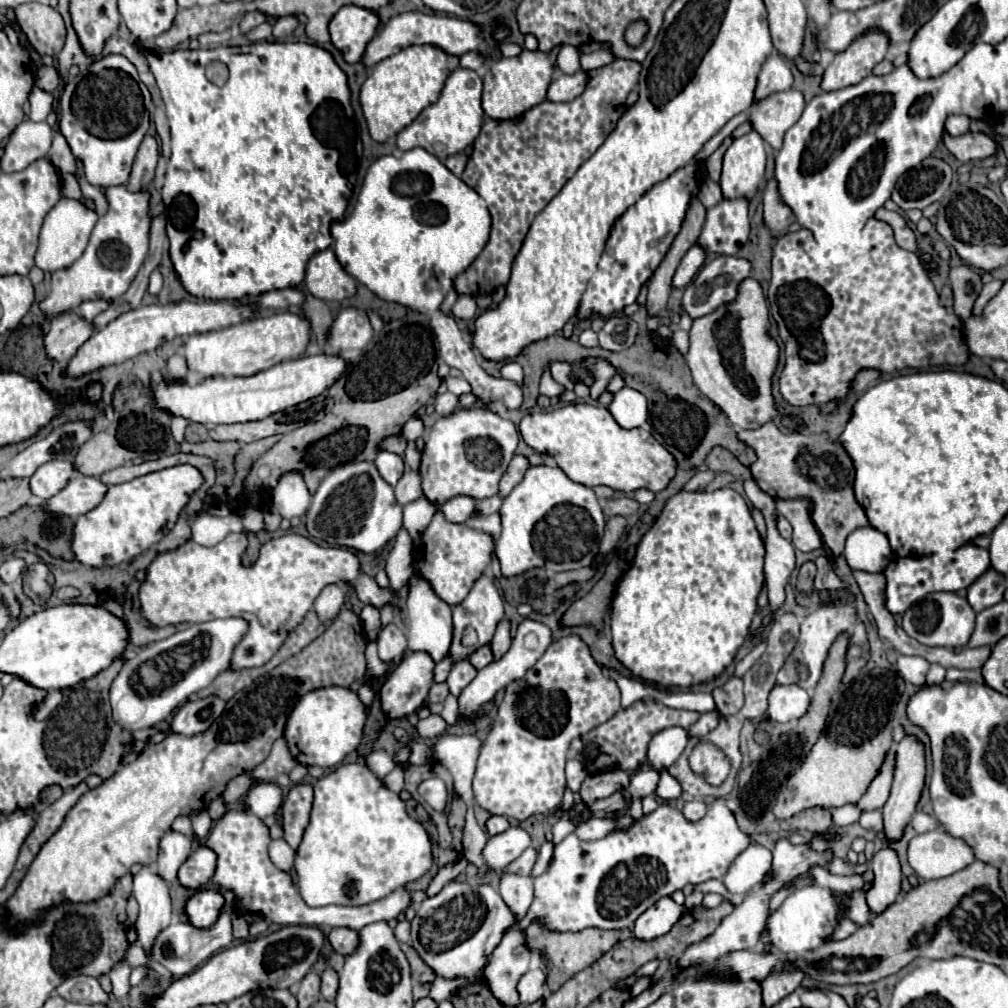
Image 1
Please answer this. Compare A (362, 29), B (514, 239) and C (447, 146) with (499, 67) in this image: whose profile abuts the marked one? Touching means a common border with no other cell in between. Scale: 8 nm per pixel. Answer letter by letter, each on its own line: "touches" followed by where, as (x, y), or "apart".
A: apart
B: touches (515, 117)
C: touches (481, 95)

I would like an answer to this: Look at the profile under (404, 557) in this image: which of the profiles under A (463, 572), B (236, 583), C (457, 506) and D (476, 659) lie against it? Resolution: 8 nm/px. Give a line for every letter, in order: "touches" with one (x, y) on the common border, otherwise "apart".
A: touches (412, 558)
B: touches (392, 592)
C: apart
D: apart

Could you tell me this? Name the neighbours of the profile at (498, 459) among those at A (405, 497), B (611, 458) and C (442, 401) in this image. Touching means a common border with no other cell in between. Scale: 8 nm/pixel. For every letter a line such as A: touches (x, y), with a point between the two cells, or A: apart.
A: touches (420, 483)
B: touches (517, 429)
C: touches (447, 414)

